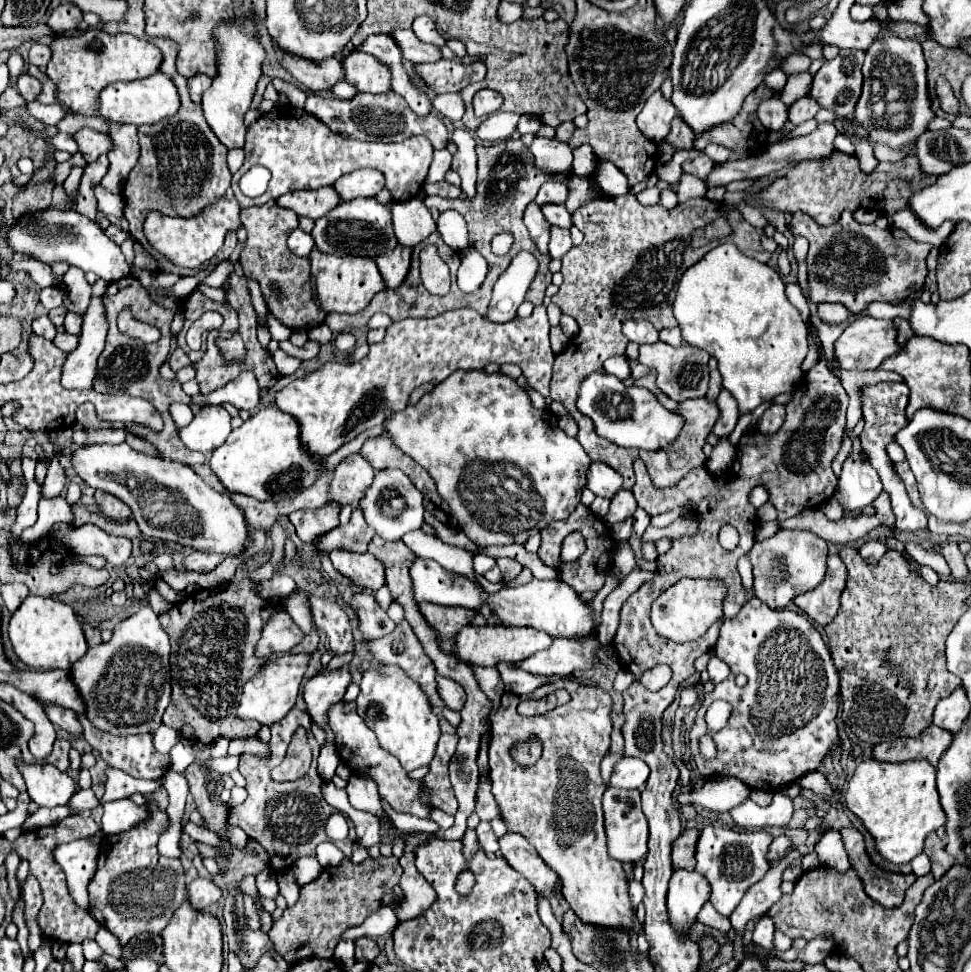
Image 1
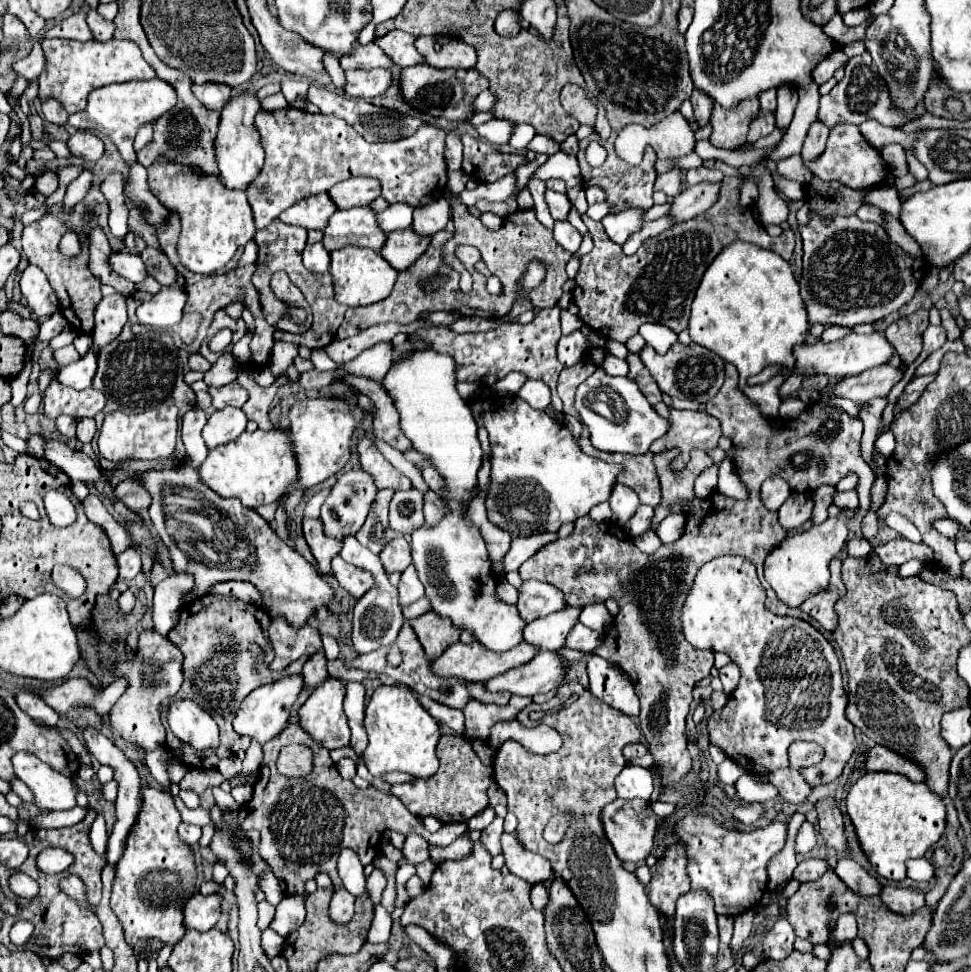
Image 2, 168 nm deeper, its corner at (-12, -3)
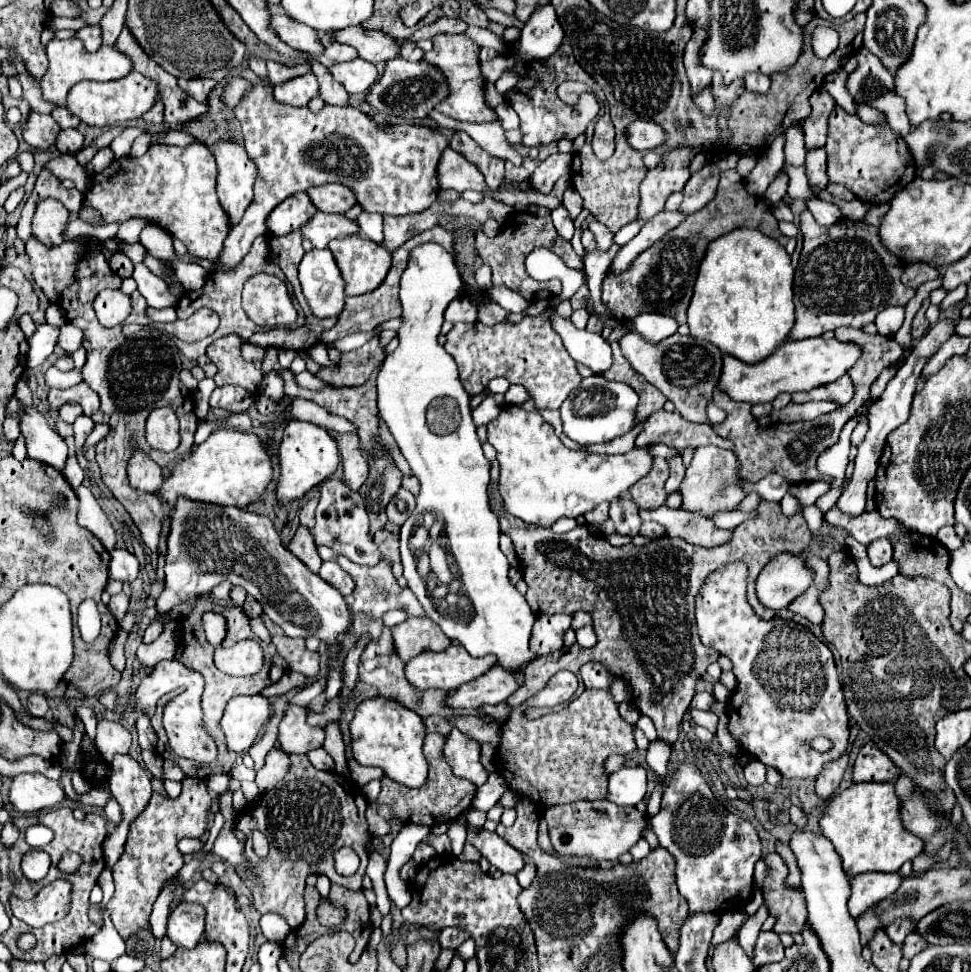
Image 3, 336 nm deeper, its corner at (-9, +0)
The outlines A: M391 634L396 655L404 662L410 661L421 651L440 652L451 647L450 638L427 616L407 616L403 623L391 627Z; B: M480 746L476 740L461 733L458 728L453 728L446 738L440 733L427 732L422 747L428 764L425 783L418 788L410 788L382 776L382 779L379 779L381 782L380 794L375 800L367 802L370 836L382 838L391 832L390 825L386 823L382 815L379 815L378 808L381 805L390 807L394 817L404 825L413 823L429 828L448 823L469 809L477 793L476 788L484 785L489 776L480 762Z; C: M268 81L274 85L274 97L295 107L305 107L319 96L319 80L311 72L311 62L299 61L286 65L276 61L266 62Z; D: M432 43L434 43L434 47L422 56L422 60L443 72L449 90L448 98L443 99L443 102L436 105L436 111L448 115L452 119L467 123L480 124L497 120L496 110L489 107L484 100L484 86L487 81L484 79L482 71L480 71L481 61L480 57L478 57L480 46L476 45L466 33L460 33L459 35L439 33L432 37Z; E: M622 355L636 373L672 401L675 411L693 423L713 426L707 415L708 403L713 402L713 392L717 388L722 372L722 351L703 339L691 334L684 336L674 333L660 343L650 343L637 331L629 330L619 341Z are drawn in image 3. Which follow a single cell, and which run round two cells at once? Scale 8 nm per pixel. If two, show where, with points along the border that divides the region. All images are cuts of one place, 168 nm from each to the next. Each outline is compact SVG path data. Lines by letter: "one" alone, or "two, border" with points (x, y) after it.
A: one
B: two, border (445, 738), (441, 754), (451, 768), (451, 772), (455, 776), (466, 778), (477, 787)
C: two, border (310, 72), (288, 78), (274, 86)
D: one
E: one

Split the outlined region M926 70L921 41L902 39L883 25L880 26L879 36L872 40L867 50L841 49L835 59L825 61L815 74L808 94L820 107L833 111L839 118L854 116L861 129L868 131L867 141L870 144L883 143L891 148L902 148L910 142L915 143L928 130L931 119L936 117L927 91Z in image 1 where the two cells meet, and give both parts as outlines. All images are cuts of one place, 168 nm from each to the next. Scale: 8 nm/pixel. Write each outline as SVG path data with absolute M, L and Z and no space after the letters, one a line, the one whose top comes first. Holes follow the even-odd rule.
M887 25L880 26L879 36L865 50L862 93L854 114L861 129L868 131L870 144L883 143L891 148L902 148L910 142L915 143L928 130L931 119L936 116L927 91L926 70L921 41L902 39Z
M841 49L835 59L825 61L815 74L808 94L812 100L823 109L836 113L839 118L850 118L855 114L855 108L862 93L864 75L865 50Z

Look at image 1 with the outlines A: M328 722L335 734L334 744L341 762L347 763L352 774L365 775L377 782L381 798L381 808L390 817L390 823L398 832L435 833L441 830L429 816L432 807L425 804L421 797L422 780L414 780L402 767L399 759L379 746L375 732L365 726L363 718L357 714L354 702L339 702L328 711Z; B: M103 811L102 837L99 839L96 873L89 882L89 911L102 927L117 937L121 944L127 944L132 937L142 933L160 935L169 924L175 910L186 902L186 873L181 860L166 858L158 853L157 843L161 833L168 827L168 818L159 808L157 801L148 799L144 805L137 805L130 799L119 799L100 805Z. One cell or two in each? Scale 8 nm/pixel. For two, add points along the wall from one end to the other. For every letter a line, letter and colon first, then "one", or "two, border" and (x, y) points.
A: two, border (381, 798), (399, 812), (409, 812), (415, 816), (428, 818)
B: two, border (143, 806), (147, 809), (147, 815), (131, 828), (103, 835)

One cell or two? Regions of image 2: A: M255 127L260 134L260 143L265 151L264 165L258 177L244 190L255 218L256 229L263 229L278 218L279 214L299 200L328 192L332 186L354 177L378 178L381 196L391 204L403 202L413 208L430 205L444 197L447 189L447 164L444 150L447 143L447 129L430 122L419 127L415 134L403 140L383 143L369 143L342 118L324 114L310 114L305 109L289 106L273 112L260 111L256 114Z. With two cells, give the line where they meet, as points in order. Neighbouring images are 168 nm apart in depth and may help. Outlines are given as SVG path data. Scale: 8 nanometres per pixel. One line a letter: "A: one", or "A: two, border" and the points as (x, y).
A: one

